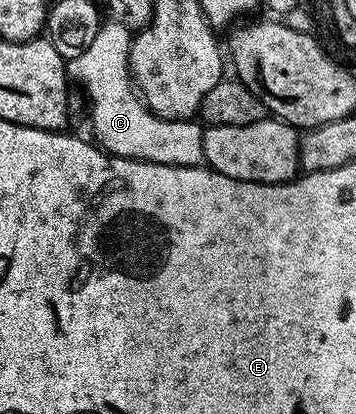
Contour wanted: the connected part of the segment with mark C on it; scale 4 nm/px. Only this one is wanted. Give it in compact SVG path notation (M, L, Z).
M108 21L101 26L90 47L66 63L69 76L81 83L84 95L90 100L95 142L109 155L123 159L141 159L147 163L179 167L201 166L204 163L201 124L183 119L163 119L152 114L140 98L132 82L132 72L128 70L130 44L132 35L128 28Z

